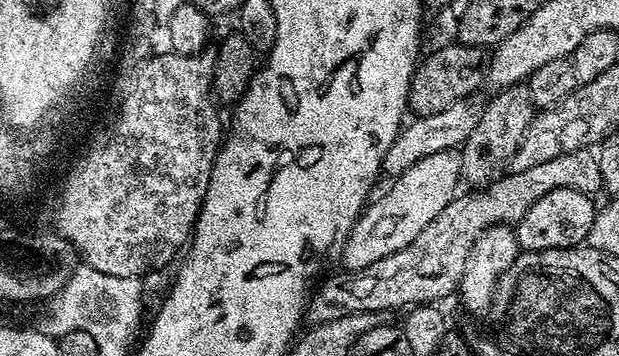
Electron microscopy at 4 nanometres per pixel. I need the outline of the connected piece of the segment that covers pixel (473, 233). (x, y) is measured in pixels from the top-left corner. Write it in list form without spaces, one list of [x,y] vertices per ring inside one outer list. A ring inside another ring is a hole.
[[[588,148],[576,150],[572,154],[554,156],[554,160],[546,160],[546,164],[534,164],[534,168],[513,169],[490,185],[468,192],[465,198],[453,198],[442,212],[438,212],[438,216],[434,216],[434,220],[430,220],[430,224],[426,224],[426,228],[422,228],[415,240],[406,244],[406,248],[361,270],[349,274],[339,272],[328,279],[325,277],[311,291],[306,303],[307,321],[312,324],[329,322],[349,312],[380,314],[384,310],[403,311],[421,304],[439,303],[439,298],[448,298],[451,294],[453,297],[480,233],[492,226],[519,222],[530,208],[534,208],[534,204],[538,204],[538,200],[542,200],[542,196],[546,196],[546,192],[554,192],[554,188],[574,188],[586,195],[595,195],[595,190],[601,189],[601,181],[593,151]]]

